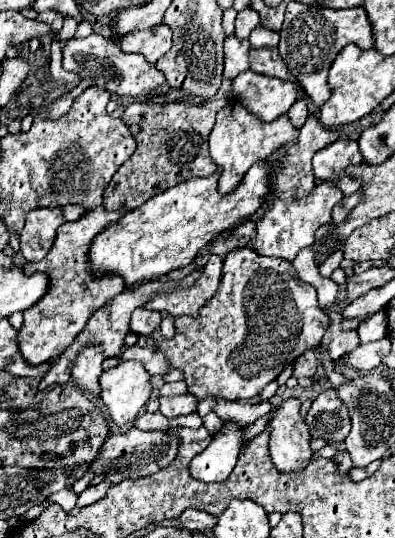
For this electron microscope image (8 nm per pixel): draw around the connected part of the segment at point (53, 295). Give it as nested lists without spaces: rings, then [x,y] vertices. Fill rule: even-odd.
[[[98,206],[96,210],[86,212],[76,222],[64,222],[46,258],[42,258],[38,264],[28,262],[24,266],[24,274],[42,272],[48,276],[48,292],[34,304],[34,308],[40,308],[40,314],[24,314],[24,324],[16,336],[20,354],[28,364],[38,366],[44,362],[54,362],[86,328],[94,312],[98,312],[116,294],[120,294],[120,290],[124,290],[124,282],[120,282],[120,278],[104,278],[104,282],[88,282],[88,274],[84,274],[84,254],[88,252],[88,242],[92,242],[92,238],[104,226],[112,224],[122,214],[124,212],[106,212],[102,206]]]

